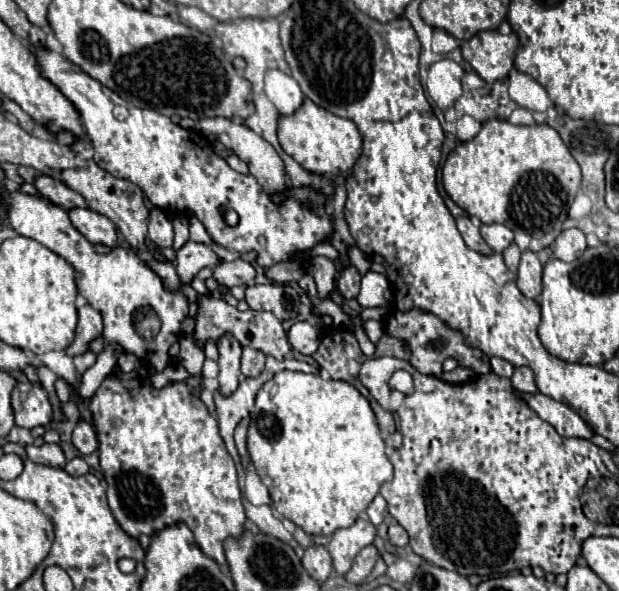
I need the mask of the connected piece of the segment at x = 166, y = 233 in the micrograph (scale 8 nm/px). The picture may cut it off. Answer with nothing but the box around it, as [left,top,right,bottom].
[148,208,174,248]

